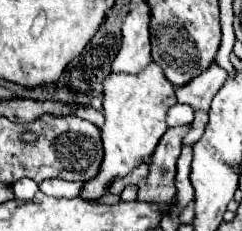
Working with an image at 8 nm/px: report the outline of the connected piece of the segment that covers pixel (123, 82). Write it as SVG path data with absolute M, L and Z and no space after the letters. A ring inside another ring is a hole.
M151 63L145 71L139 75L125 75L125 73L111 73L103 81L105 89L105 101L103 101L103 113L105 123L101 127L101 139L103 139L103 163L99 167L99 175L87 183L83 183L83 189L79 197L83 201L99 201L107 191L109 185L117 177L129 175L135 167L143 163L151 151L155 151L161 135L167 131L165 113L171 105L175 105L175 89L163 75L161 67Z

